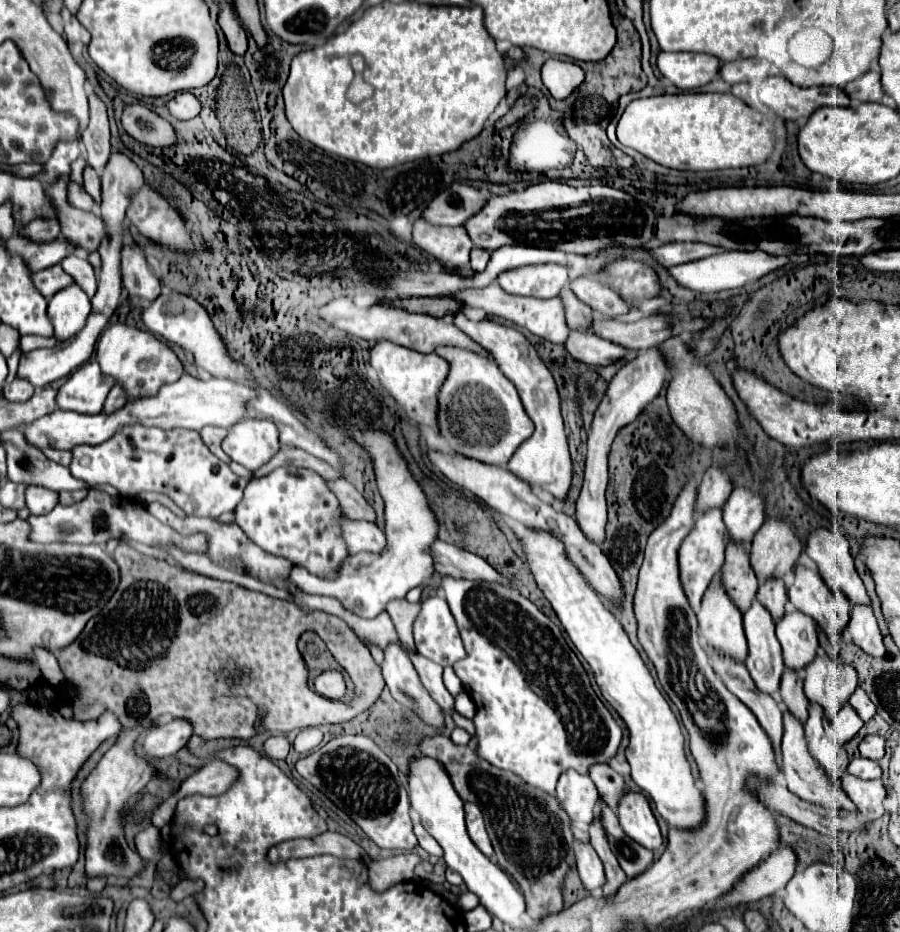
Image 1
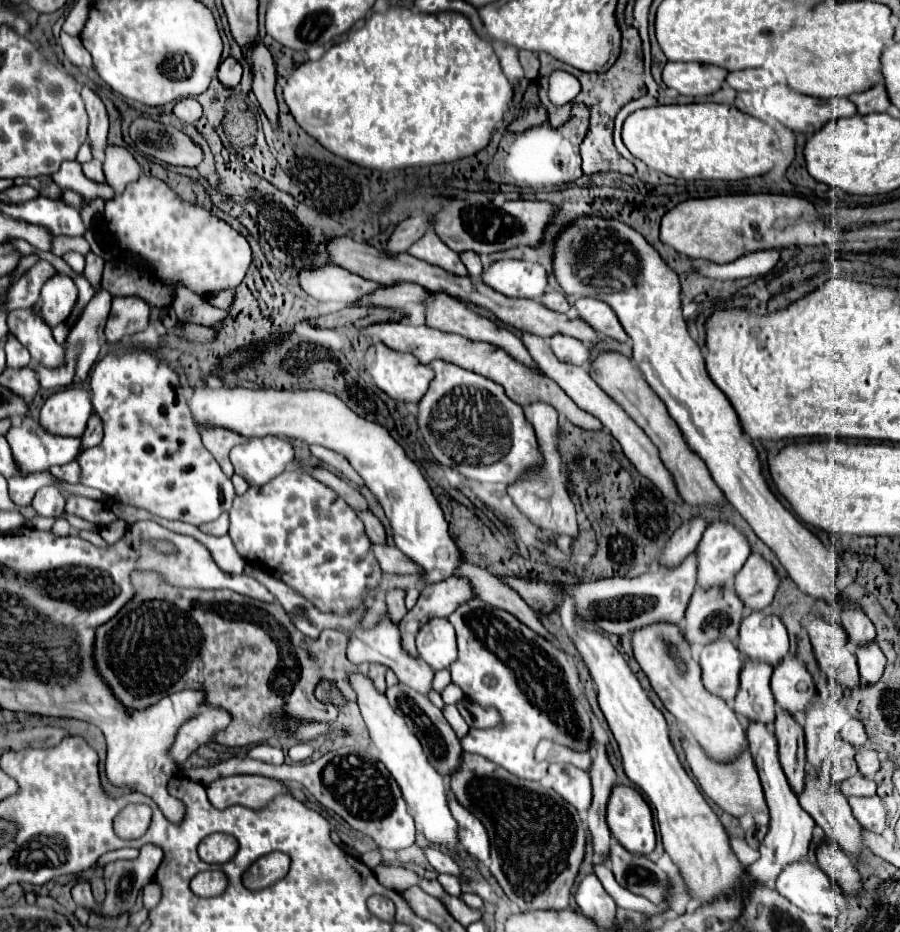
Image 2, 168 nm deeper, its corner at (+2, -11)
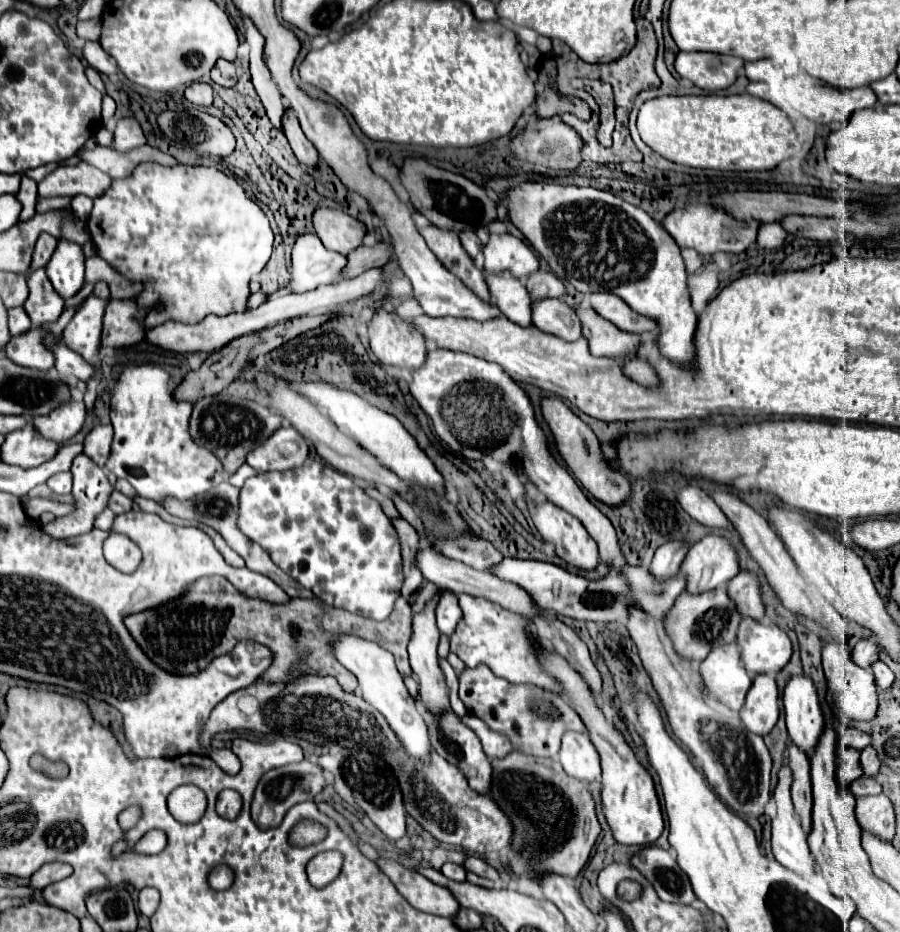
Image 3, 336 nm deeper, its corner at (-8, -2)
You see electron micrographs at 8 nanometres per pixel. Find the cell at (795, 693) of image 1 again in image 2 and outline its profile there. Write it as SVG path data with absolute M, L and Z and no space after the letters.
M776 710L776 740L778 740L778 756L782 762L782 770L790 788L800 796L802 784L806 778L806 758L804 758L804 730L794 716L788 716L784 710Z

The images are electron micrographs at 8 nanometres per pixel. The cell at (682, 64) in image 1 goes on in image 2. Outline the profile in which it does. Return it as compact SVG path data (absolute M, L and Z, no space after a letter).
M668 62L662 80L668 88L684 96L708 96L720 90L726 80L726 70L718 66L704 66L698 62Z

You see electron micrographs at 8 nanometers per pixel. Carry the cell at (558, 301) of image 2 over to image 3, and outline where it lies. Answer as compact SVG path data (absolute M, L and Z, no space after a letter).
M538 271L536 275L532 275L532 279L528 279L526 289L534 301L542 301L542 299L550 299L550 297L556 297L556 299L566 297L566 285L554 273Z

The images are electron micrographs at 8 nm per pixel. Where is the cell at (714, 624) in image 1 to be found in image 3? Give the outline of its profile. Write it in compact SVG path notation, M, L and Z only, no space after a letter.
M736 643L720 645L700 663L700 675L708 691L728 709L740 711L744 697L752 685L750 675L744 669L740 649Z

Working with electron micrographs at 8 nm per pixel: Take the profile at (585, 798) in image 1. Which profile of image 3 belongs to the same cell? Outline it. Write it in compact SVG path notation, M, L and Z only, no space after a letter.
M566 733L562 737L560 763L566 775L592 783L600 777L600 755L592 741L580 733Z

